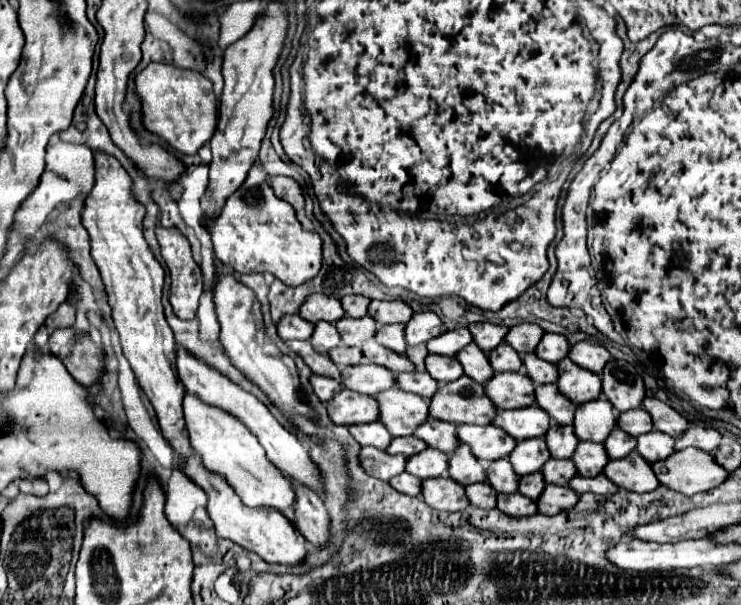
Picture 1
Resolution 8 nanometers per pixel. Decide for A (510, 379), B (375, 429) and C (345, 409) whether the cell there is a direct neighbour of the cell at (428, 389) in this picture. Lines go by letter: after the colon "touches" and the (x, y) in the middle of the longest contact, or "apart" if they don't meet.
A: apart
B: apart
C: apart

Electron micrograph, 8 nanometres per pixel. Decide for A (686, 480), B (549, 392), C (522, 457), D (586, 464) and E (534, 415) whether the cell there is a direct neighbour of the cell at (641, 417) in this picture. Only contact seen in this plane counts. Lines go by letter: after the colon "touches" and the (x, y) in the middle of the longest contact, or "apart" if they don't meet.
A: apart
B: apart
C: apart
D: apart
E: apart

